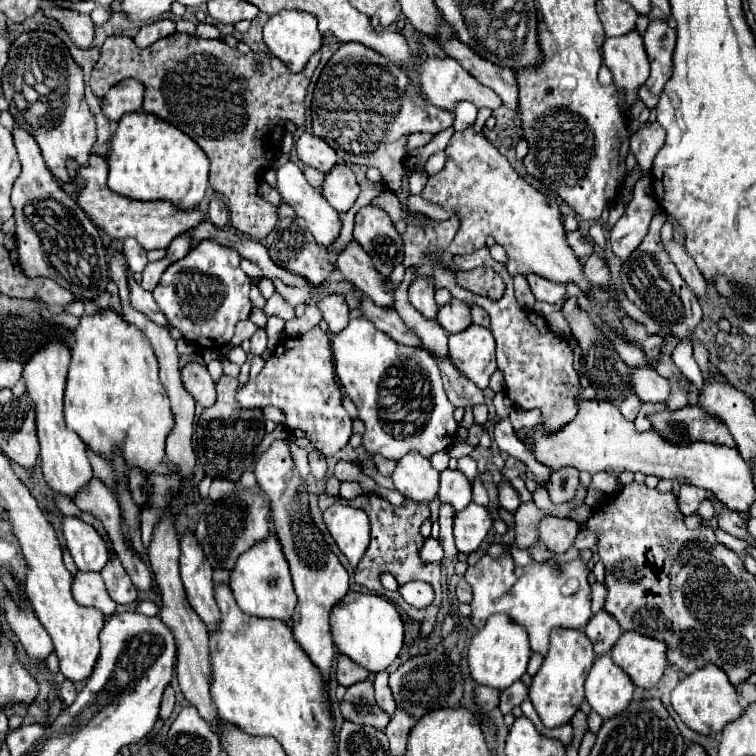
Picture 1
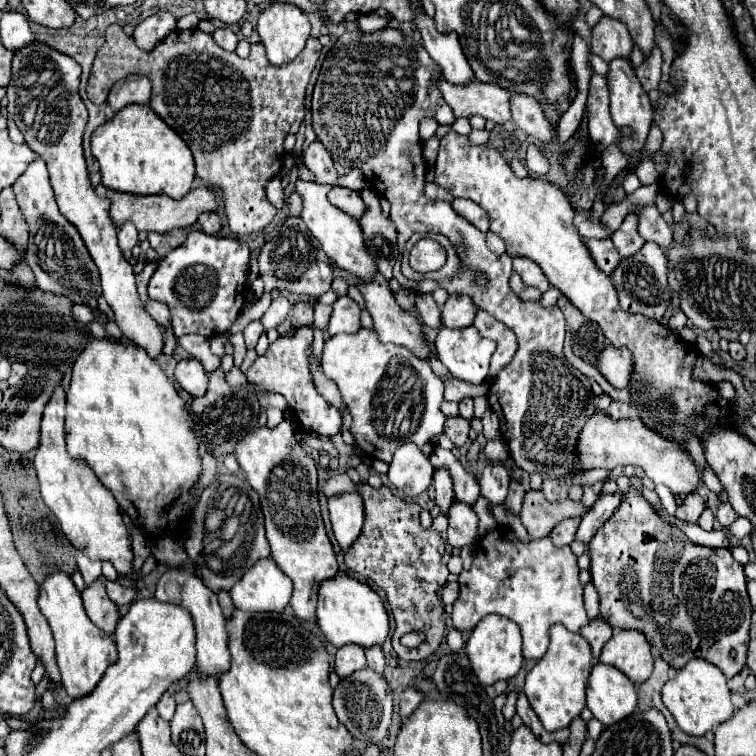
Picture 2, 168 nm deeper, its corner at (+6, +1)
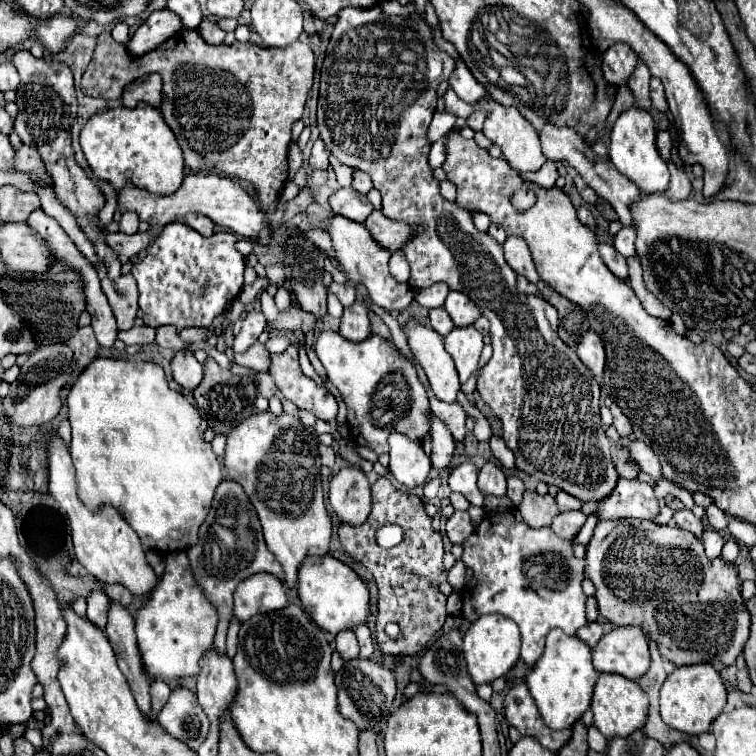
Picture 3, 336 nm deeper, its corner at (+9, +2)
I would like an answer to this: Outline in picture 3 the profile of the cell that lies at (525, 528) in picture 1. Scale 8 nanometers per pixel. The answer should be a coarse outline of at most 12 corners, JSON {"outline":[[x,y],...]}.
{"outline":[[525,491],[517,507],[533,529],[551,525],[559,513],[551,495]]}

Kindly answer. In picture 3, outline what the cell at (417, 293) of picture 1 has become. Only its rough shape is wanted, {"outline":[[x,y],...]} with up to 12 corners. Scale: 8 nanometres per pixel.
{"outline":[[443,307],[429,309],[429,321],[443,337],[453,321]]}

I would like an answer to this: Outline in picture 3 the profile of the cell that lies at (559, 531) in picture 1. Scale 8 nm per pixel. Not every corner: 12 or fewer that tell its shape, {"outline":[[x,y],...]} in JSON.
{"outline":[[581,511],[559,513],[551,529],[573,539],[585,523]]}

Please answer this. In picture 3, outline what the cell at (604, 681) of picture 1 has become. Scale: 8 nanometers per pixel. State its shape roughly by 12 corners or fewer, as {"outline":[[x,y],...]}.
{"outline":[[617,673],[593,691],[595,727],[607,737],[641,729],[649,699]]}

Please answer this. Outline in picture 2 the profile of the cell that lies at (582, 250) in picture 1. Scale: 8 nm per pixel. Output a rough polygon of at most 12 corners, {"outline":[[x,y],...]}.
{"outline":[[586,240],[602,272],[612,274],[620,256],[610,240]]}

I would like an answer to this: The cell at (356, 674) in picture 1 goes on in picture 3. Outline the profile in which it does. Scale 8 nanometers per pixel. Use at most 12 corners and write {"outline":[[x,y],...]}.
{"outline":[[353,631],[337,635],[337,653],[343,661],[359,657]]}

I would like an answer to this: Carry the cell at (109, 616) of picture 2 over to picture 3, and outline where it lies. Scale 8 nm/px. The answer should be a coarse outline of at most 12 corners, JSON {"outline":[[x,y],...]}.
{"outline":[[111,603],[105,635],[137,707],[153,717],[131,613]]}

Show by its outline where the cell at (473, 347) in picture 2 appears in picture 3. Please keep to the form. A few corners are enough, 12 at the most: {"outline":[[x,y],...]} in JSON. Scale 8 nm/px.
{"outline":[[455,327],[445,339],[459,381],[479,367],[483,335]]}

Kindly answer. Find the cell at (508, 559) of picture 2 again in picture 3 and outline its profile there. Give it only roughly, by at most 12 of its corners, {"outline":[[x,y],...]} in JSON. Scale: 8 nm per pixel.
{"outline":[[517,509],[463,543],[469,623],[521,629],[533,665],[549,629],[587,623],[585,561]]}

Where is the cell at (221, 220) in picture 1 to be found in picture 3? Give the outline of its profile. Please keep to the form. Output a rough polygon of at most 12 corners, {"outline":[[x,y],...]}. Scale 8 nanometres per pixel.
{"outline":[[189,213],[185,223],[201,235],[213,235],[215,225],[209,217]]}

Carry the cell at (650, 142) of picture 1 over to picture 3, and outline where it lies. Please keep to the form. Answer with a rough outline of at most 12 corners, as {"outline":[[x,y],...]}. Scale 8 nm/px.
{"outline":[[657,131],[659,155],[667,161],[671,153],[671,135]]}

